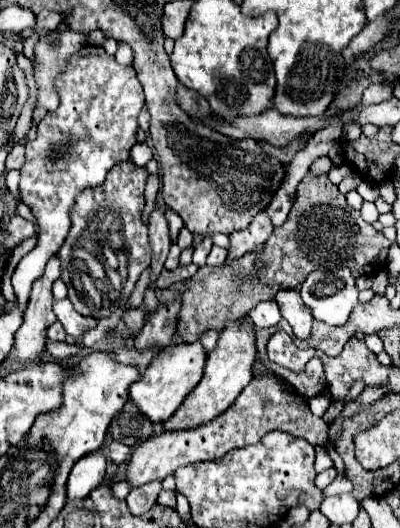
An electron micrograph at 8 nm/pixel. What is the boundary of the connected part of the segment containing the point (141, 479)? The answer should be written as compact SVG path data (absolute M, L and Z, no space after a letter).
M258 377L244 387L244 391L238 395L238 399L226 413L212 419L210 423L204 423L192 431L160 433L140 443L128 461L126 483L130 487L142 487L150 481L162 481L182 465L214 461L232 449L254 445L260 441L262 435L274 429L284 431L292 437L302 437L310 445L322 445L328 441L328 423L324 419L314 417L306 403L294 401L294 397L284 389L284 385L276 377Z

